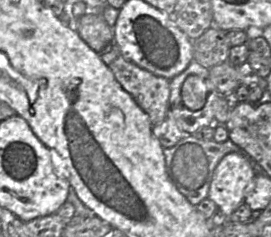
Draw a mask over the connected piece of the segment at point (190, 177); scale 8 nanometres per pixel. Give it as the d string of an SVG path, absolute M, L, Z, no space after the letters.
M193 134L185 135L176 145L164 148L163 151L169 178L193 206L197 206L208 197L214 171L221 159L229 153L243 153L243 150L230 139L220 143L213 139L202 140Z

